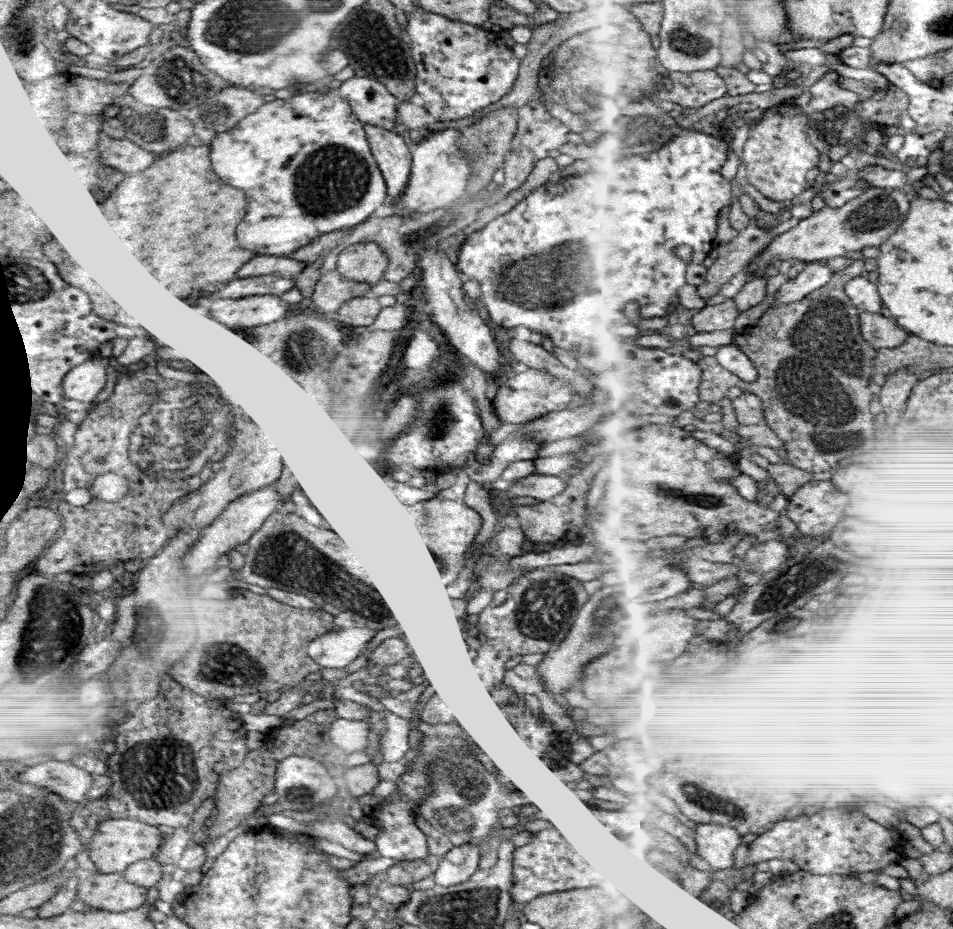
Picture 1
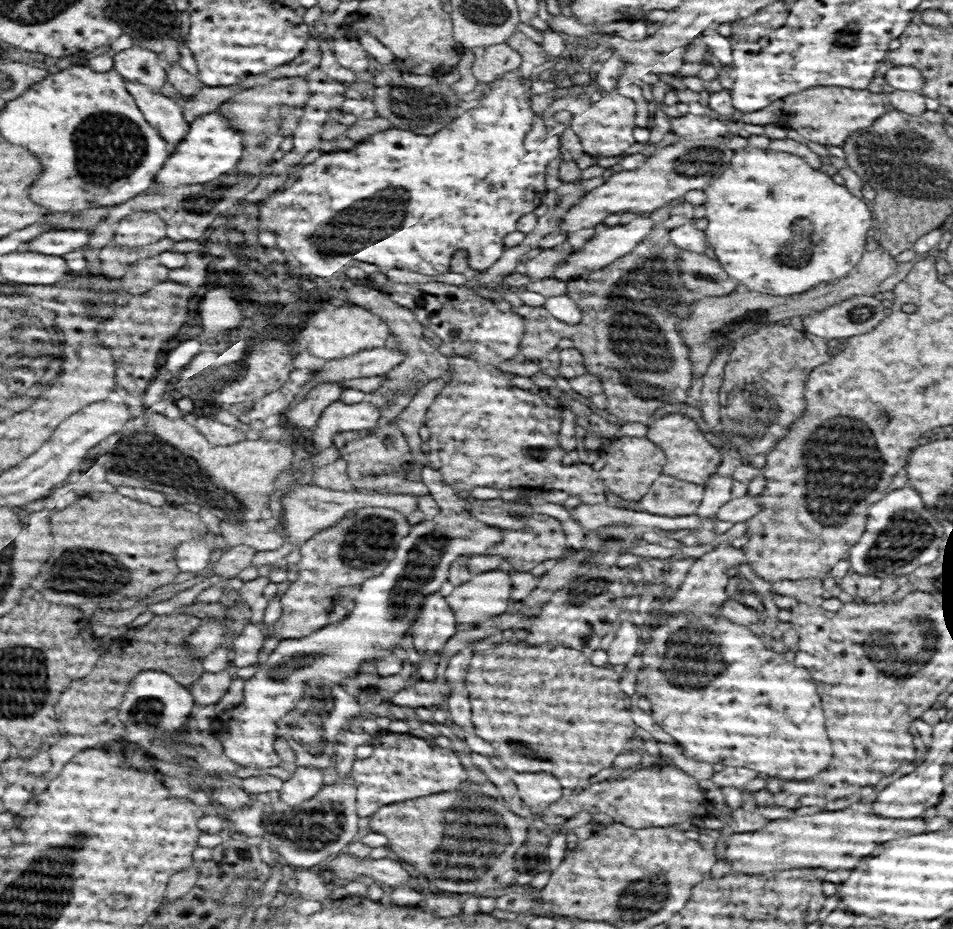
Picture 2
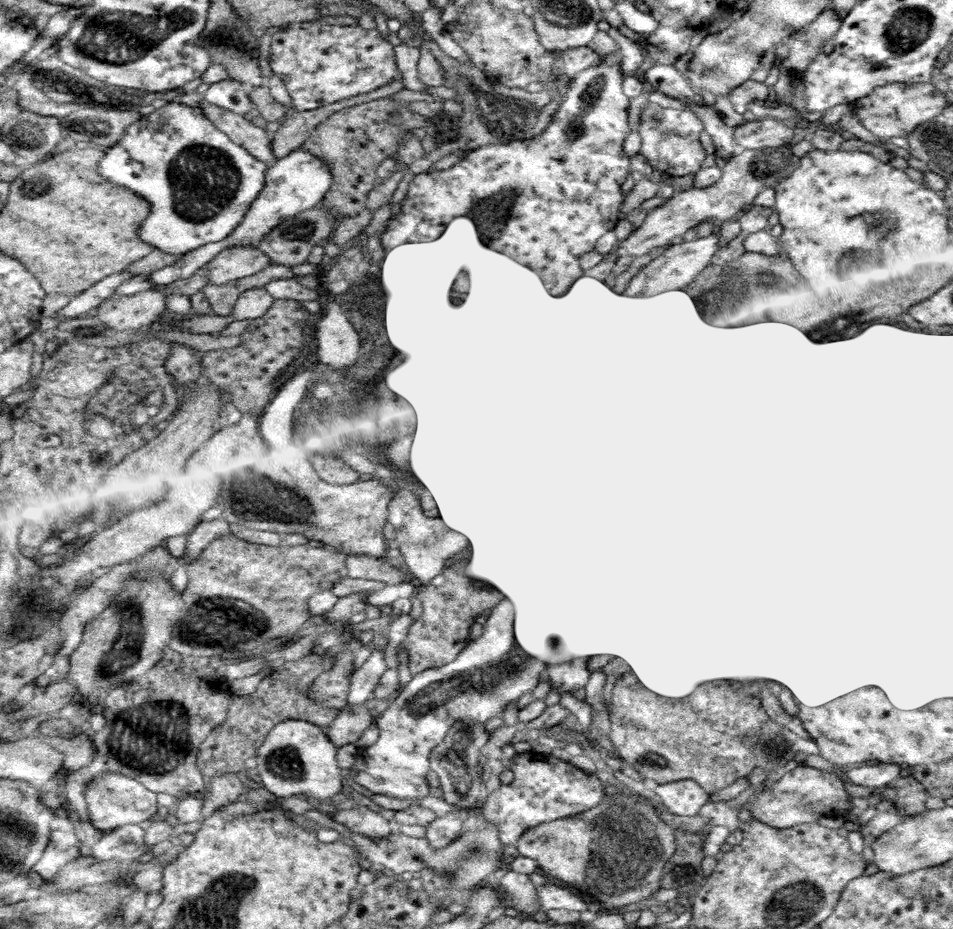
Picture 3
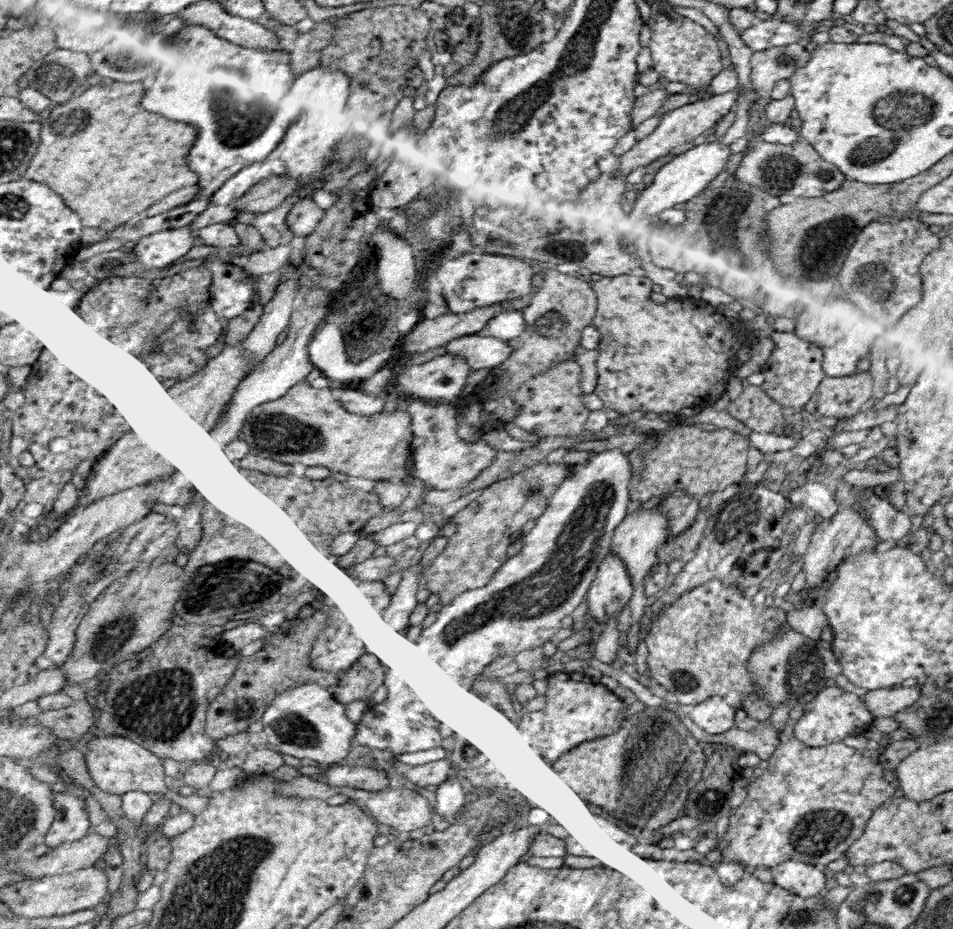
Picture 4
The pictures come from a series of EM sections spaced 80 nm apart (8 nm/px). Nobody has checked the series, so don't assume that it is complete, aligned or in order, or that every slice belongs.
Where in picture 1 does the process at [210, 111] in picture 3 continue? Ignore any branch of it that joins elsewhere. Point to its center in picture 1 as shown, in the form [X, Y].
[396, 159]

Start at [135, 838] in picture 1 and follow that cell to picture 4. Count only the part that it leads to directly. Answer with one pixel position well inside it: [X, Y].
[119, 765]

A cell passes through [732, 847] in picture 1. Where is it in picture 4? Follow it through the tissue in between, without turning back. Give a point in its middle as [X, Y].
[715, 715]

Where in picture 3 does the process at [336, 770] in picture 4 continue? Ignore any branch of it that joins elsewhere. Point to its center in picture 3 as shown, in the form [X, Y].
[366, 822]

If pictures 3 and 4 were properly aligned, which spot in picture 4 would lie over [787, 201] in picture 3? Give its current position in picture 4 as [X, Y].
[809, 96]

